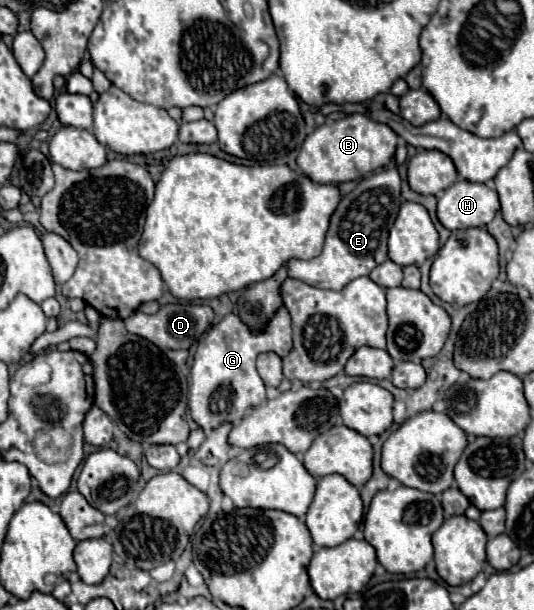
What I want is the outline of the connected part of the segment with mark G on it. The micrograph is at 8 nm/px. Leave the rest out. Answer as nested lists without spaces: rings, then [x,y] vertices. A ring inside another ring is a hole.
[[[284,306],[260,328],[252,330],[238,314],[224,316],[214,324],[206,338],[198,344],[192,360],[190,380],[190,414],[198,426],[220,426],[222,422],[238,420],[248,408],[254,408],[266,400],[266,386],[256,372],[256,356],[262,352],[274,352],[280,358],[292,350],[292,320]]]

